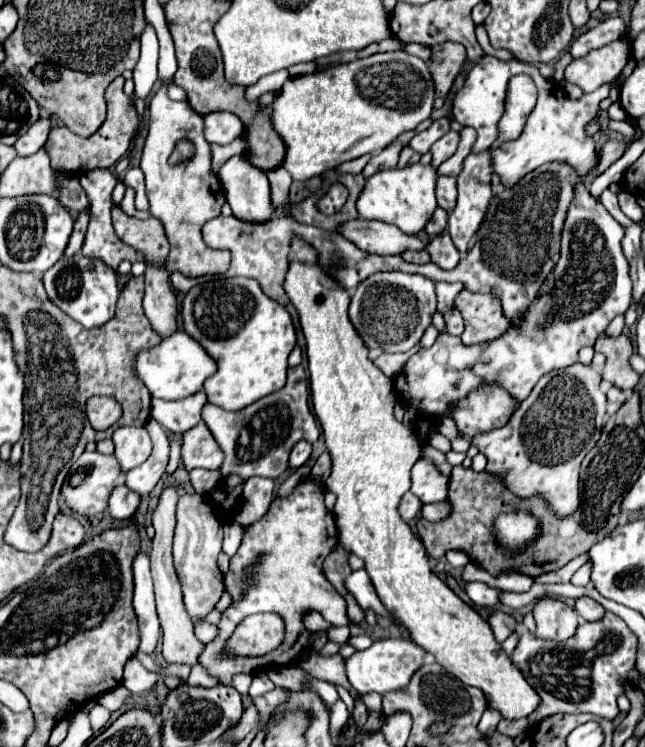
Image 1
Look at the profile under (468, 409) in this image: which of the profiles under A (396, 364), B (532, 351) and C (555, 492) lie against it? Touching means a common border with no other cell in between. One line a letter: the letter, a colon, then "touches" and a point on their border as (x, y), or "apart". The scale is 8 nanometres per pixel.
A: apart
B: touches (478, 387)
C: touches (498, 427)

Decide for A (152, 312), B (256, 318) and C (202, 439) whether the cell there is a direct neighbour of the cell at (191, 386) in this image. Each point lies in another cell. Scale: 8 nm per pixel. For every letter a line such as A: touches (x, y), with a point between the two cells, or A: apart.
A: touches (170, 335)
B: touches (205, 351)
C: apart

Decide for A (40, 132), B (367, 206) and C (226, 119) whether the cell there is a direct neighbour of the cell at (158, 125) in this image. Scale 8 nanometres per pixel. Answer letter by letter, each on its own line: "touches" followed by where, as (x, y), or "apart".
A: apart
B: apart
C: touches (203, 132)

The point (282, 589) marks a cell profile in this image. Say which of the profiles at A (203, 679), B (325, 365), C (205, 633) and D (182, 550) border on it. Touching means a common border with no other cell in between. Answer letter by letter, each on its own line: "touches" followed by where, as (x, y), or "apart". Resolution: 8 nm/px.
A: touches (207, 672)
B: touches (336, 526)
C: touches (214, 637)
D: touches (222, 583)

